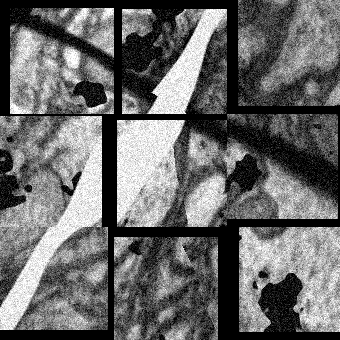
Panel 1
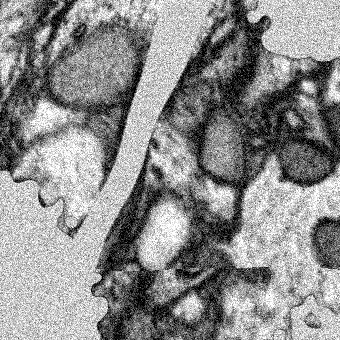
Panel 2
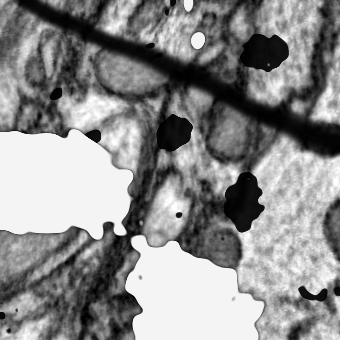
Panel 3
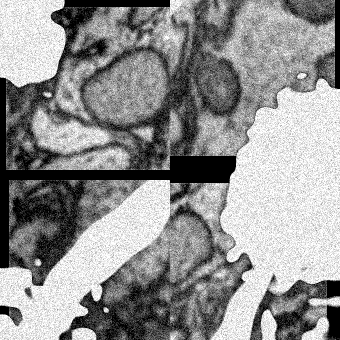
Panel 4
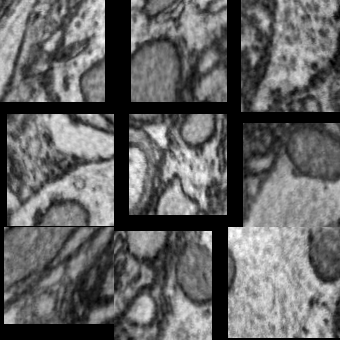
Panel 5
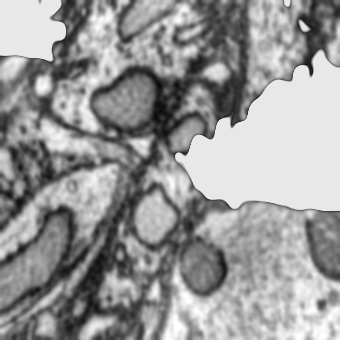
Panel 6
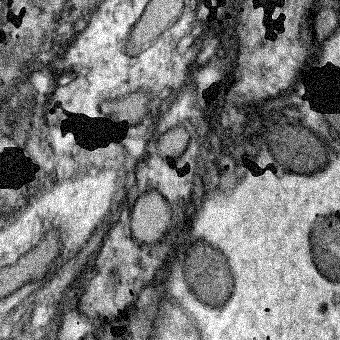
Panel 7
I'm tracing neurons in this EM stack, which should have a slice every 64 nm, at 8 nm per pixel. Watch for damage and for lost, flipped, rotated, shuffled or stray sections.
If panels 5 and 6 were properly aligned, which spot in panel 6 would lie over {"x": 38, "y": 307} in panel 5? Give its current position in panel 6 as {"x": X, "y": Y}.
{"x": 40, "y": 324}

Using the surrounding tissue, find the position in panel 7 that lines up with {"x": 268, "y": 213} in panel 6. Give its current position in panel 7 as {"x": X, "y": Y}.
{"x": 271, "y": 217}

